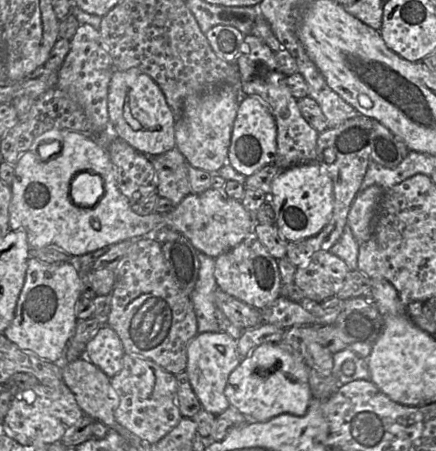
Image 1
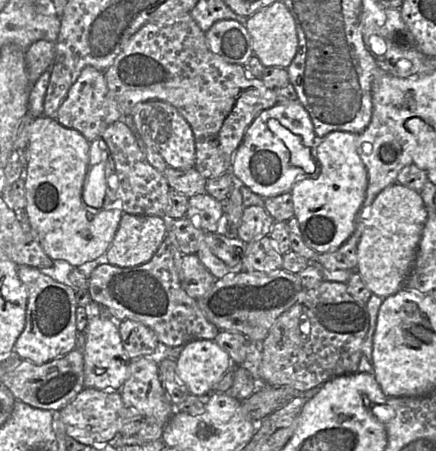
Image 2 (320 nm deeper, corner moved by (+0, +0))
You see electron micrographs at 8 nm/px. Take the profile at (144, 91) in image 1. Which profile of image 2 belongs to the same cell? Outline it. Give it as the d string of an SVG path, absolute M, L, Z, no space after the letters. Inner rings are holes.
M161 100L136 104L132 110L132 126L135 134L154 147L170 167L181 170L195 167L196 147L192 128L173 105Z

